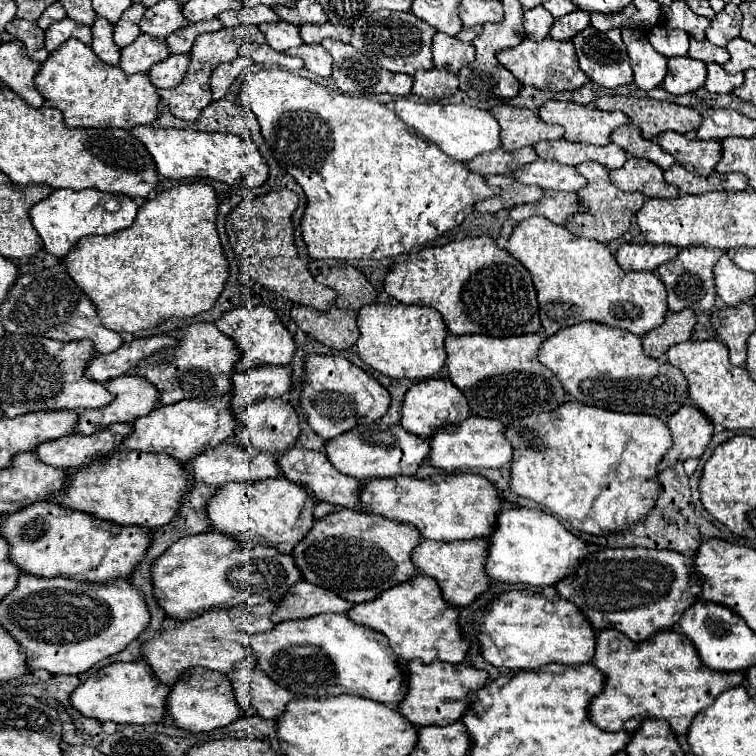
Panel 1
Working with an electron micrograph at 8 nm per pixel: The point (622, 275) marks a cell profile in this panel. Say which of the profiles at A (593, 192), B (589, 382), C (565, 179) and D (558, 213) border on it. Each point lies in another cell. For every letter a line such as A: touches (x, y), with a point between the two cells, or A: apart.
A: touches (583, 236)
B: touches (599, 322)
C: apart
D: touches (544, 217)

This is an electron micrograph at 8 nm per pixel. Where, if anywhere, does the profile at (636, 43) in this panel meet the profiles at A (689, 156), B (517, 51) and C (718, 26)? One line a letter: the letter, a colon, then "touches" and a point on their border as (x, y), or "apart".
A: apart
B: apart
C: apart

